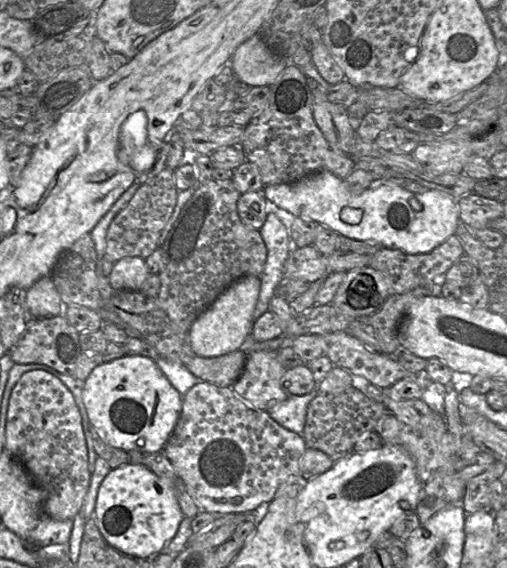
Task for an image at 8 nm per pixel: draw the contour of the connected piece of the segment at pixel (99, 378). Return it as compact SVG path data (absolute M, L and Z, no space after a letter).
M127 354L96 366L84 381L82 397L89 422L103 440L113 447L142 453L163 450L178 422L183 401L155 360Z

